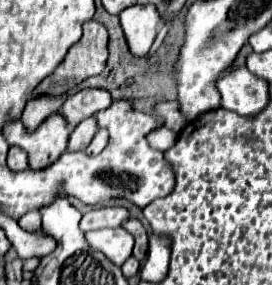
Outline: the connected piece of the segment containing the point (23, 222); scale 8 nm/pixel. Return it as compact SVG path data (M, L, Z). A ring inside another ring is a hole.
M37 210L28 212L18 220L18 223L25 231L34 232L41 228L41 214Z

